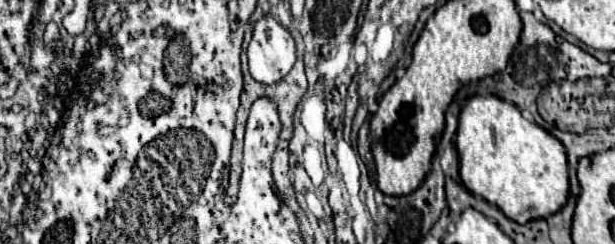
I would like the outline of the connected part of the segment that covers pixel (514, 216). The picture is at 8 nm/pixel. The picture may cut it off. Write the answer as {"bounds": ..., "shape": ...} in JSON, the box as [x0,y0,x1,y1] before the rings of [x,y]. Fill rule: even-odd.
{"bounds":[455,97,569,221],"shape":[[[471,97],[459,113],[455,147],[463,185],[499,207],[511,221],[541,219],[565,205],[569,193],[565,147],[545,129],[527,121],[513,103],[499,97]]]}

